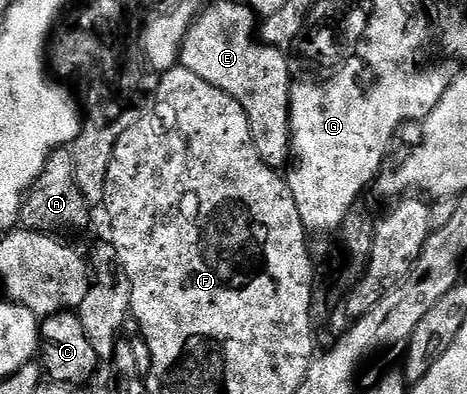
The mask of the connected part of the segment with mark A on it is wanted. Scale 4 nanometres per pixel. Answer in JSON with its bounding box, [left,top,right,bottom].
[21,147,91,234]

